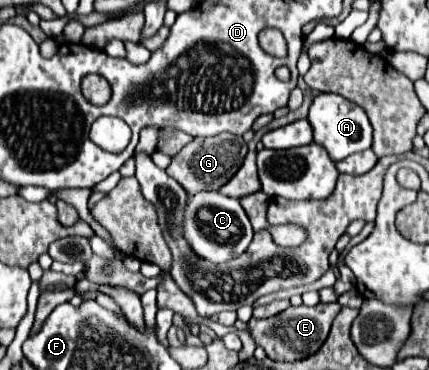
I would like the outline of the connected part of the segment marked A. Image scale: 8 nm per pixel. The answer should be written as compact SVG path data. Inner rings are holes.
M320 93L310 107L308 121L314 129L314 141L330 153L332 161L342 161L352 153L366 151L372 147L372 127L364 109L336 93Z

